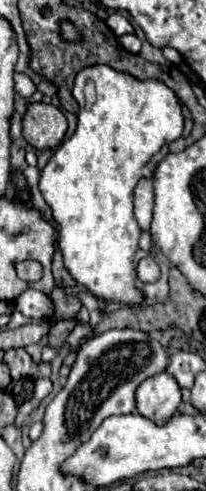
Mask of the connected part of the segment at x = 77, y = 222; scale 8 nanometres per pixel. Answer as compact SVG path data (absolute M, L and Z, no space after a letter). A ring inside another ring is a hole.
M88 66L84 68L82 72L78 72L76 76L76 84L74 84L74 90L72 90L76 102L80 104L80 110L78 110L78 128L76 132L64 140L52 154L52 158L48 160L48 164L44 166L42 174L40 174L40 192L44 196L44 200L48 202L50 210L52 210L52 218L54 222L58 224L58 248L62 252L62 258L64 258L64 268L70 272L70 276L80 284L84 286L92 296L96 296L98 300L104 300L104 302L116 302L116 304L144 304L144 294L142 290L136 286L136 268L134 268L134 254L138 250L138 238L140 238L140 226L136 224L136 218L134 218L134 212L132 212L132 194L134 194L134 188L138 184L140 178L152 178L158 162L164 158L162 154L166 152L166 144L178 140L182 136L182 130L184 130L184 118L182 118L182 112L180 112L180 102L176 98L176 94L172 94L172 90L168 90L168 86L164 86L162 82L156 82L156 80L136 80L132 78L130 74L122 74L122 72L116 72L114 68L110 66ZM88 82L94 82L96 86L96 104L92 106L92 110L86 110L86 100L84 100L84 86Z

